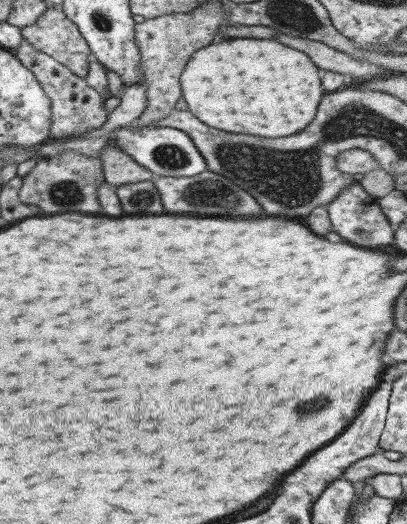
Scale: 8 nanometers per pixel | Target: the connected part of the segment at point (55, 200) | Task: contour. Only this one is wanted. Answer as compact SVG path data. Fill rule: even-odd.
M62 152L50 158L39 159L22 177L18 198L22 204L34 204L44 212L98 212L96 187L104 181L102 162L98 156L84 156L78 152Z

